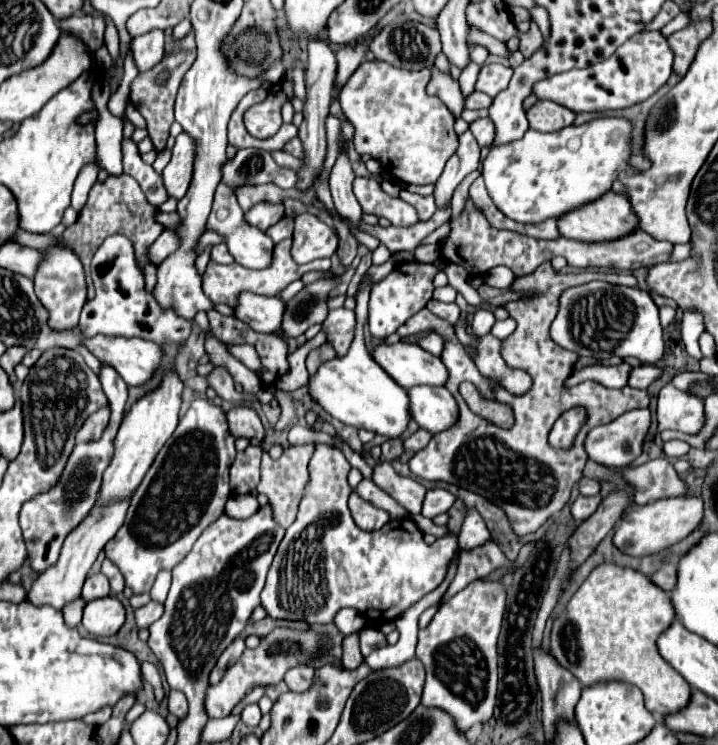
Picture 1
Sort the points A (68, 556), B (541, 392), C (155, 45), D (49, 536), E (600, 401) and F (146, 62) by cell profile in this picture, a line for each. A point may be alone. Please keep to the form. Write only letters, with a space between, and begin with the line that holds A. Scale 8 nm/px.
A
B E
C F
D

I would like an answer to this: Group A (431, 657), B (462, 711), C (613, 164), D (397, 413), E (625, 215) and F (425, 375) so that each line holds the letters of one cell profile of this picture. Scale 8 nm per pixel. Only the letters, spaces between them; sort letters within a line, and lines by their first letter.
A B
C
D
E
F

